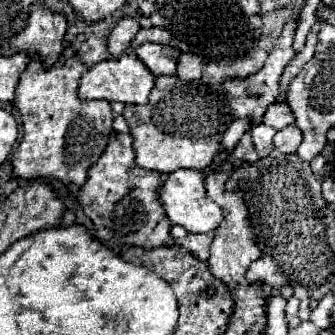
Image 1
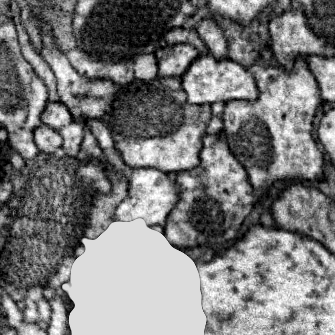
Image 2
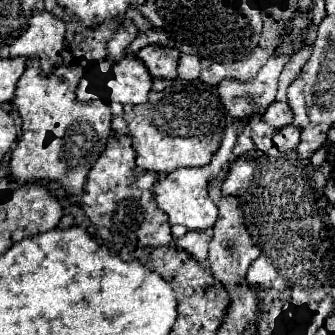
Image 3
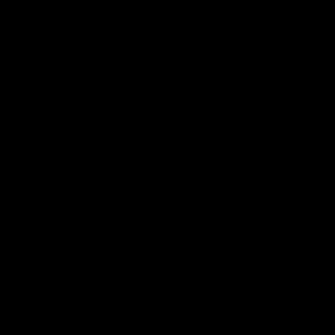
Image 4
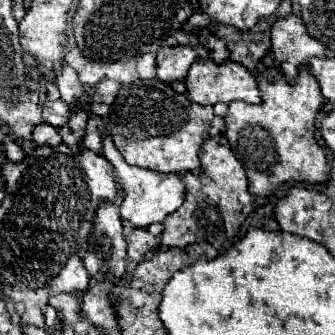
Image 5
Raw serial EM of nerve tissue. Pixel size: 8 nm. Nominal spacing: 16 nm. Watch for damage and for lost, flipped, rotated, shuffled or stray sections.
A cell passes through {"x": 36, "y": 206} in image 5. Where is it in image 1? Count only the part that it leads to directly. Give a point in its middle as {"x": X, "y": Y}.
{"x": 297, "y": 233}

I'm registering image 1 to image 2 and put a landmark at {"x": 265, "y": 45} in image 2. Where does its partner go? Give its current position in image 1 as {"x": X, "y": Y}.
{"x": 69, "y": 45}

